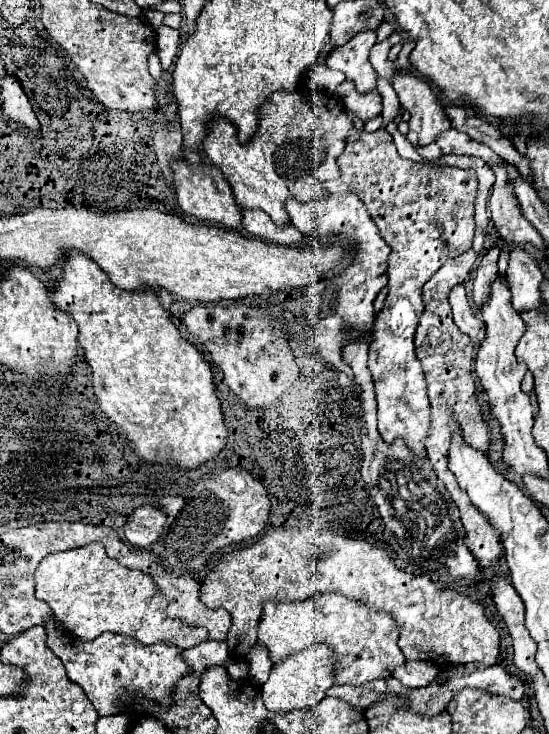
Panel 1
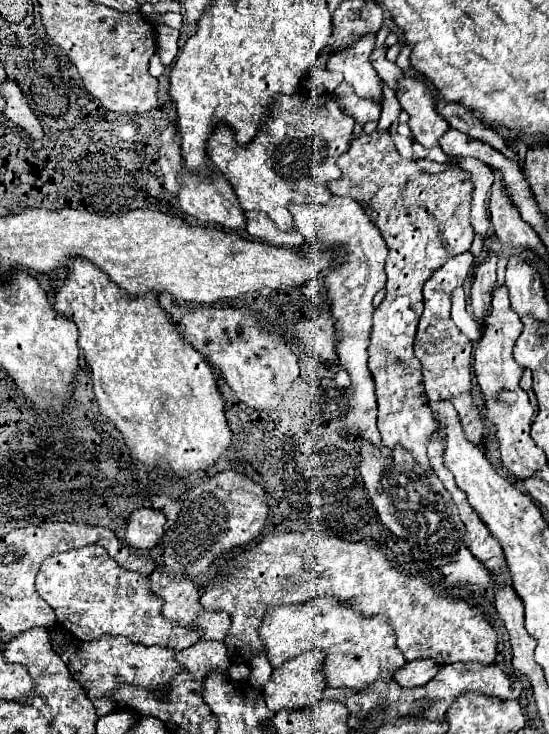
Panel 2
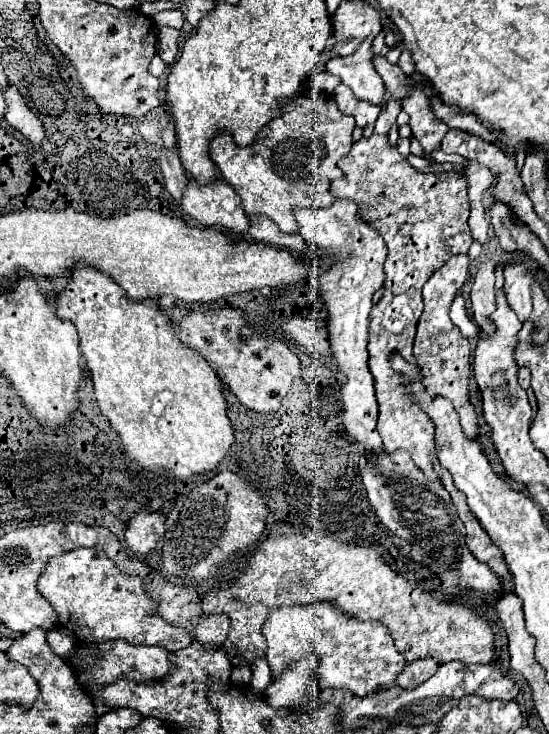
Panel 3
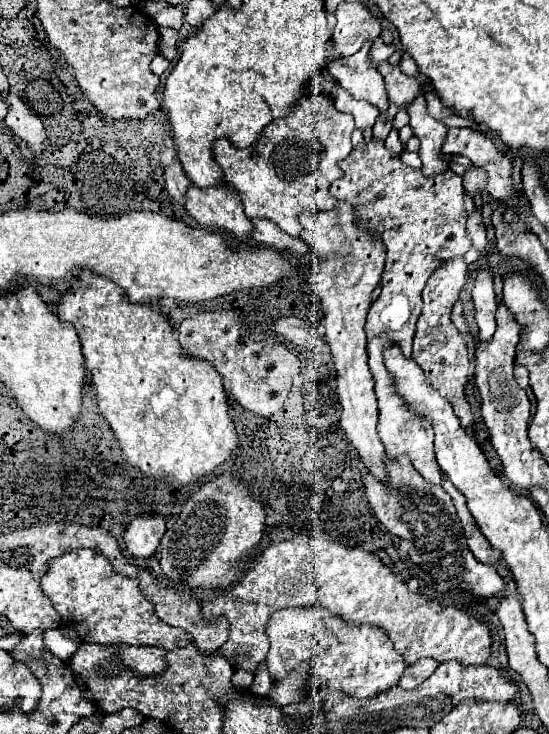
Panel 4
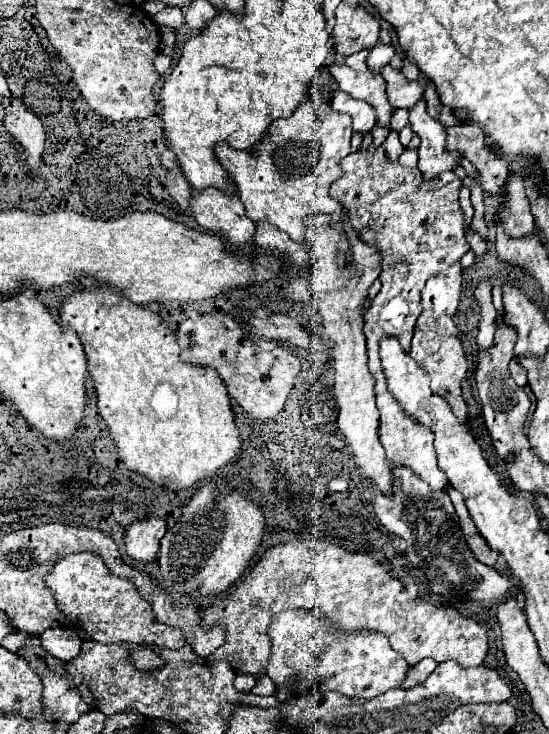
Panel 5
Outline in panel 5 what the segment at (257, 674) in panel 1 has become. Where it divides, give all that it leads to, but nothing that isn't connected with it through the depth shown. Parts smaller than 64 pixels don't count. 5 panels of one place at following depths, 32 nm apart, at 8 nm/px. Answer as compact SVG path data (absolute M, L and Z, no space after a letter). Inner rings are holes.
M262 676L262 678L256 682L256 686L254 686L252 692L254 692L254 694L274 694L274 692L276 692L276 686L274 686L274 682L272 682L268 676Z

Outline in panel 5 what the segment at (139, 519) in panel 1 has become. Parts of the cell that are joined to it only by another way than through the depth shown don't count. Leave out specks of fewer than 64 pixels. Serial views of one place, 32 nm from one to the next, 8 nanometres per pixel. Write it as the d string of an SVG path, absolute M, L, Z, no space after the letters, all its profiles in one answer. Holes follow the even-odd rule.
M162 518L138 520L130 524L124 536L128 556L144 564L154 562L160 548L160 540L164 538L164 532L166 532L166 522Z

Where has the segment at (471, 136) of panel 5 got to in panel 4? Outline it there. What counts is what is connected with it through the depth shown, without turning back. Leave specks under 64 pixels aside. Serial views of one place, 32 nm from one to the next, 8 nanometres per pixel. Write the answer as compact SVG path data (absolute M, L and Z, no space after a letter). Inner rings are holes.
M450 128L446 142L446 154L466 156L474 166L488 174L486 192L498 200L510 202L512 192L512 160L502 154L492 140L474 128Z

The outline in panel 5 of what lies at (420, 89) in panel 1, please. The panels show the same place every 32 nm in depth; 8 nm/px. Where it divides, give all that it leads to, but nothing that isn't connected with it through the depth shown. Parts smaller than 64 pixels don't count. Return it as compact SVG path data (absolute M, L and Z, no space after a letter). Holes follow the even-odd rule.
M424 100L410 108L410 126L422 140L418 148L418 170L422 176L436 176L444 168L454 170L460 166L460 154L446 150L446 128L428 116Z

